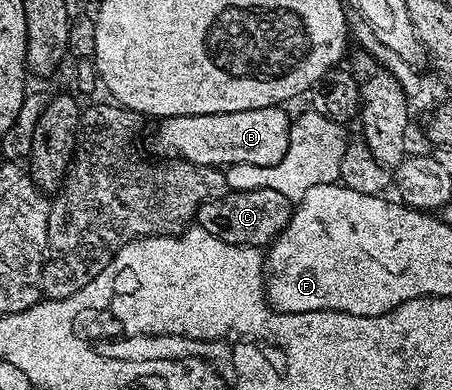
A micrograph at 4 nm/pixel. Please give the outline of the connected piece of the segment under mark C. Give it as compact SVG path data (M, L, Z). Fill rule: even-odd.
M276 189L229 190L224 197L210 199L198 207L196 223L224 242L266 249L274 236L286 227L291 210L292 201L284 197L284 193L276 193Z

